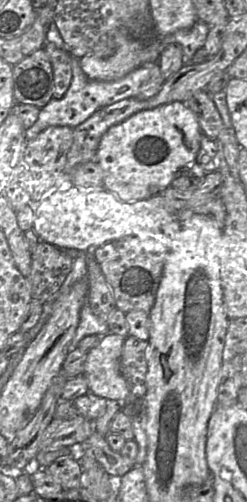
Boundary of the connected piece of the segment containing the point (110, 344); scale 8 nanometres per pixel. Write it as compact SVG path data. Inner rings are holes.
M108 332L102 336L97 346L88 351L83 374L87 379L89 392L113 401L123 401L130 395L128 383L120 370L124 342L125 337Z

